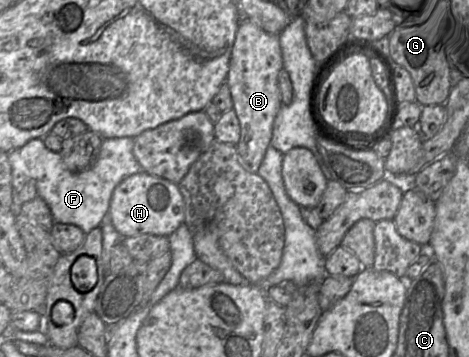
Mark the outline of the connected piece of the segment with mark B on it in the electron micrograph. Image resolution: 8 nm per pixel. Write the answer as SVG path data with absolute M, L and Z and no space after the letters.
M248 18L241 19L231 53L226 82L230 88L233 109L240 124L240 138L236 150L241 165L250 173L257 173L271 143L275 117L282 106L278 74L283 68L279 35L259 28Z

